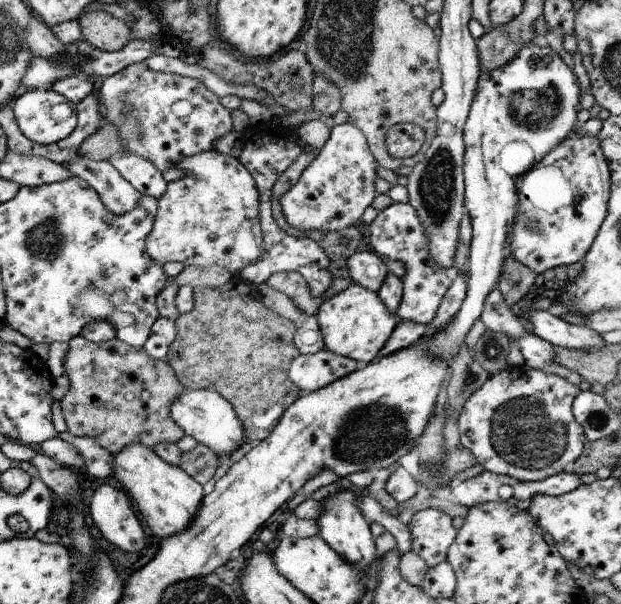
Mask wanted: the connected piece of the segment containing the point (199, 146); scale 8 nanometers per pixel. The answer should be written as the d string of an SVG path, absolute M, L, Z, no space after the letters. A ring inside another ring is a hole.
M145 62L129 65L117 74L100 81L96 93L100 99L103 122L113 123L119 129L120 139L127 149L125 155L144 156L160 171L167 170L174 164L189 162L194 154L214 149L216 141L232 132L230 111L220 105L218 97L211 90L208 91L204 83L200 83L197 78L154 71L148 68ZM176 101L190 101L194 107L192 113L187 117L176 116L170 109Z

